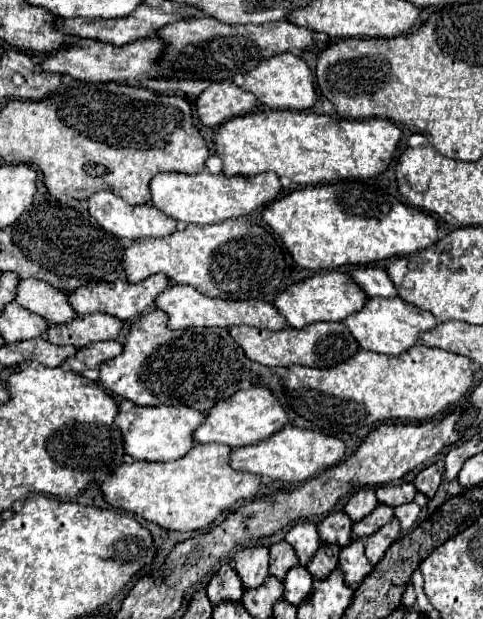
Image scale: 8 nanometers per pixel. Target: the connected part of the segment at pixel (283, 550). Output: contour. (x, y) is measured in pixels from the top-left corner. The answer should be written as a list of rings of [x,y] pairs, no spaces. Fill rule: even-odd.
[[[283,540],[279,544],[273,544],[271,548],[271,562],[269,562],[269,574],[279,578],[281,582],[285,580],[285,574],[295,566],[299,564],[297,562],[297,556],[295,556],[295,550]]]

